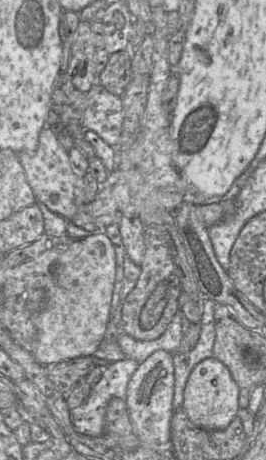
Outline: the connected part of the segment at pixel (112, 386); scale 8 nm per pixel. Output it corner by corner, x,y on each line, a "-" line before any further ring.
125,358
103,367
103,376
92,387
86,402
70,410
72,423
78,433
91,437
103,435
109,402
115,397
126,401
129,381
139,365
137,361

